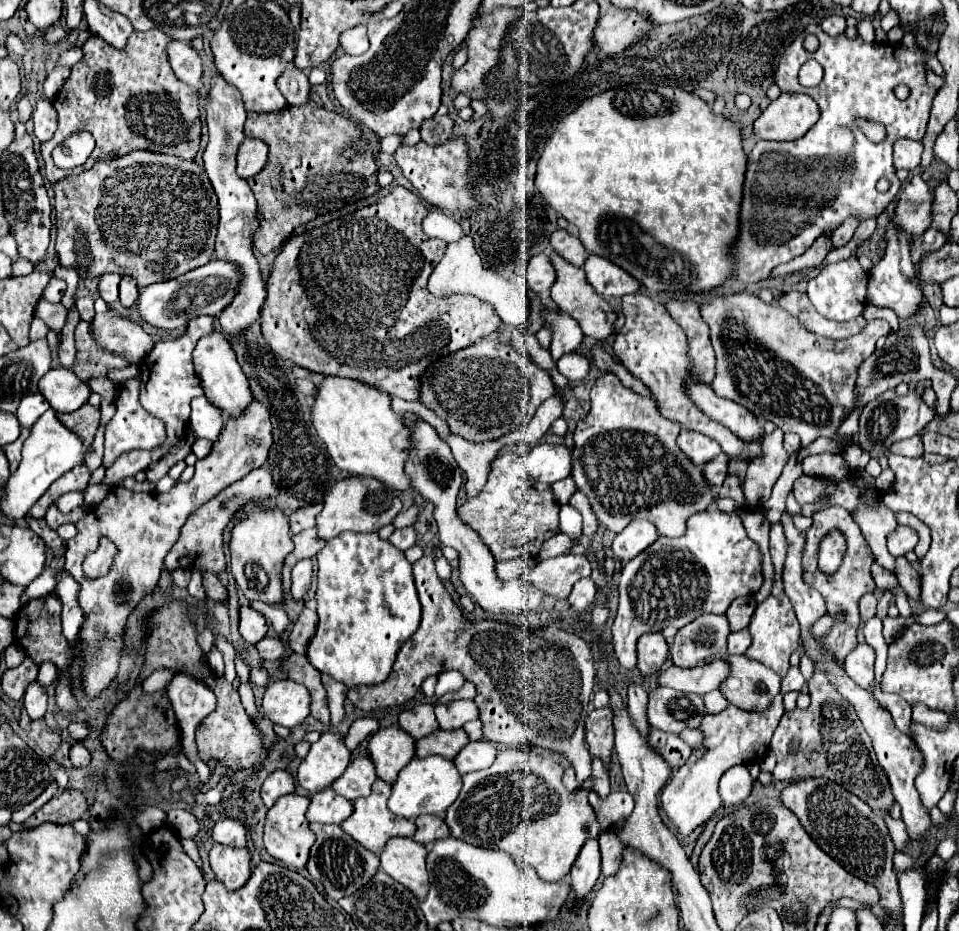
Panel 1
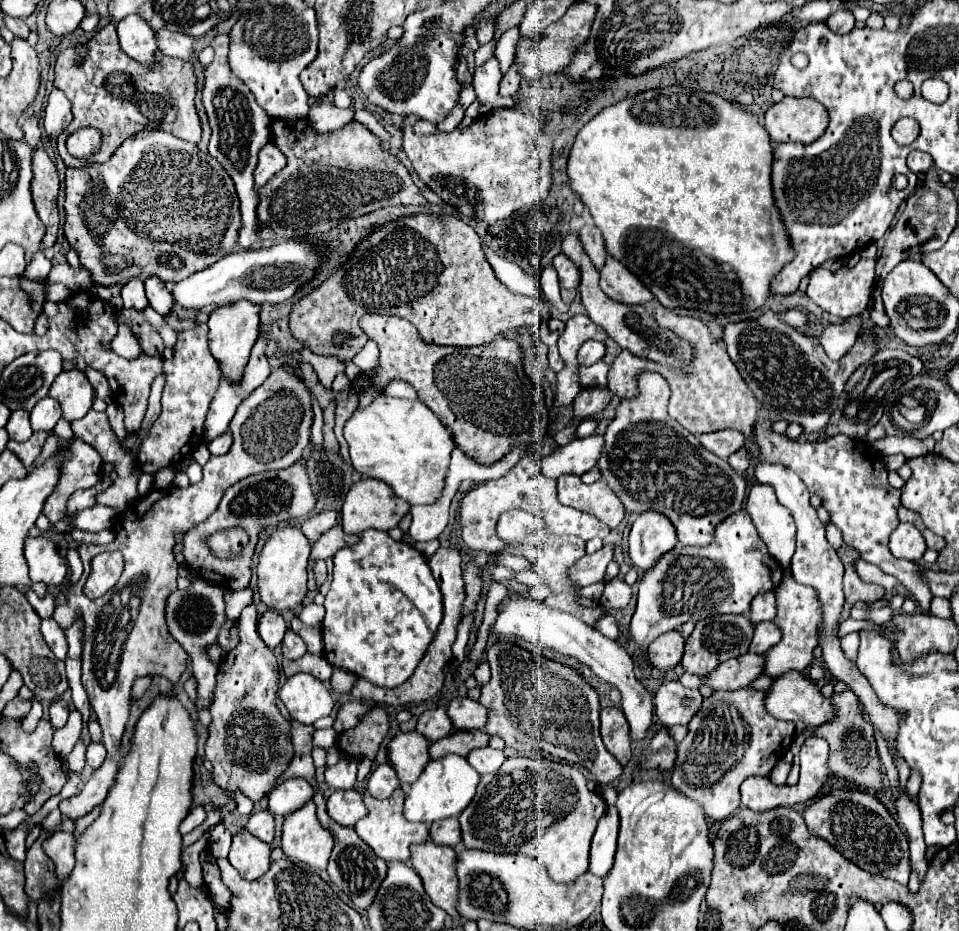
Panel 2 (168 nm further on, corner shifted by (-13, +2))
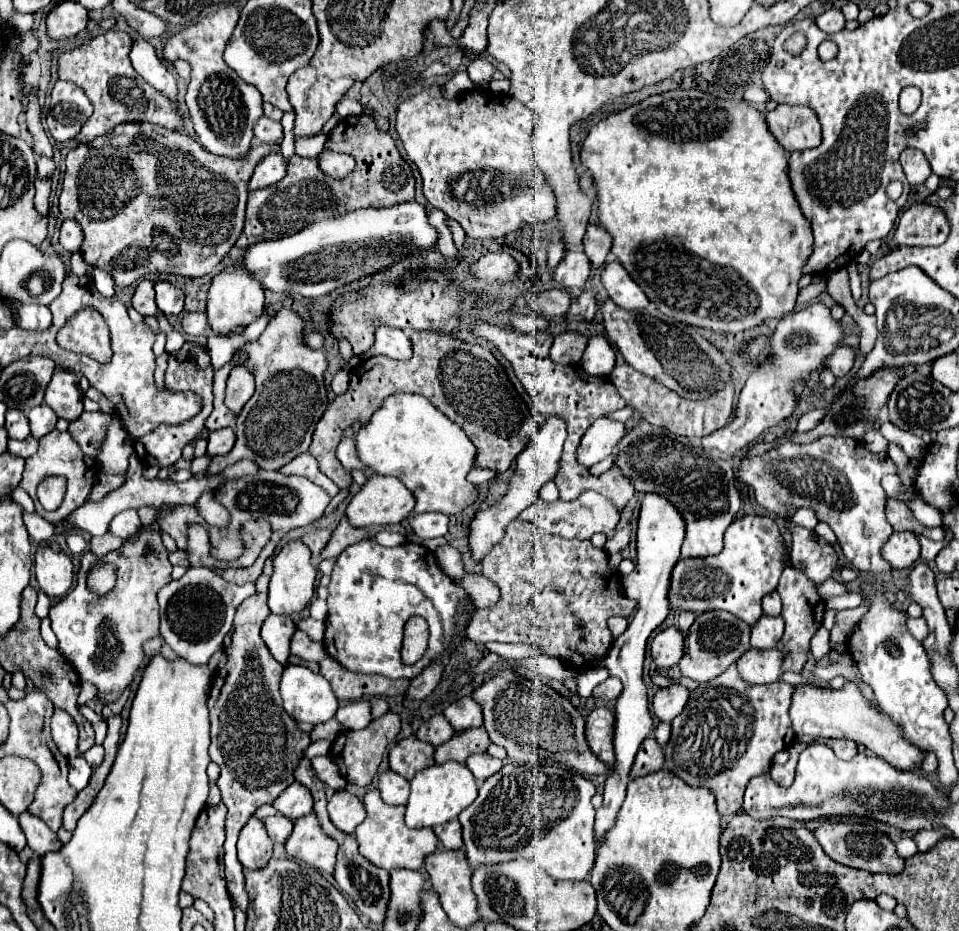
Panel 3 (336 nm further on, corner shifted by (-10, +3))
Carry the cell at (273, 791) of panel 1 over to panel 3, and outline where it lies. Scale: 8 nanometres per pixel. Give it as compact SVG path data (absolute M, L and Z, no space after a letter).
M293 783L275 799L273 807L281 815L295 821L295 819L299 819L303 815L309 815L313 811L313 797L311 797L307 787L299 785L299 783Z

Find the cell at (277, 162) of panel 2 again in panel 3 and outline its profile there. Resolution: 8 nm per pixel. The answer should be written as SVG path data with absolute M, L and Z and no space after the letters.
M273 153L273 155L267 155L253 171L253 177L249 181L249 189L251 191L257 191L257 189L263 189L263 187L271 187L275 183L279 183L283 177L285 177L285 163L283 163L283 157L281 153Z

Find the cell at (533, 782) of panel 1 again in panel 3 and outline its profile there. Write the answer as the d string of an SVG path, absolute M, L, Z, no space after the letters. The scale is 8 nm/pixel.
M505 765L497 775L491 775L479 787L479 797L473 801L461 815L459 821L463 825L463 841L471 867L481 865L497 865L515 859L535 861L541 869L545 869L553 879L569 879L583 881L589 877L589 871L595 863L595 809L591 799L595 795L595 785L585 779L581 773L565 771L561 767L537 765Z

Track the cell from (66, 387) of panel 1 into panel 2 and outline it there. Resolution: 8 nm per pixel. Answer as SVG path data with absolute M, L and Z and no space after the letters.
M72 368L58 374L50 388L50 396L60 402L62 418L72 422L92 408L96 392L88 382L86 374L78 368Z

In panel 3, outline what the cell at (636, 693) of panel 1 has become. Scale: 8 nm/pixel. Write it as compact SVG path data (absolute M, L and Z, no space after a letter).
M745 515L735 519L725 531L725 549L719 555L681 559L677 563L669 591L671 607L695 611L697 615L725 609L741 621L755 625L763 615L761 599L777 589L779 575L785 569L785 541L781 535L781 527L773 517Z

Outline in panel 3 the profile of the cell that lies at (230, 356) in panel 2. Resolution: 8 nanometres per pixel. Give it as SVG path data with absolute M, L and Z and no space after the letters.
M235 263L213 277L207 293L207 315L215 331L229 333L237 325L253 323L263 313L263 307L265 307L265 289L259 281L253 279L249 271L245 271L241 263Z

